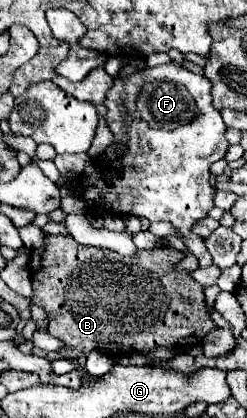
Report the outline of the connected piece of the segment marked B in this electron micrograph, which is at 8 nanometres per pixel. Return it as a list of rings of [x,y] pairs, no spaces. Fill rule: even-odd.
[[[48,235],[38,251],[30,251],[30,271],[34,287],[32,303],[40,305],[46,311],[50,335],[64,343],[58,355],[62,359],[76,359],[80,353],[100,349],[116,357],[130,351],[142,353],[158,345],[172,349],[200,345],[204,337],[212,329],[216,329],[216,323],[210,321],[206,313],[204,287],[192,279],[190,271],[176,269],[182,259],[184,253],[168,245],[158,245],[148,251],[140,249],[134,257],[124,257],[110,249],[80,245],[70,235]],[[182,297],[188,297],[190,303],[186,303]]]

